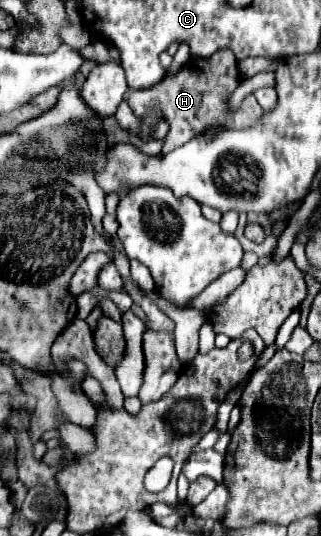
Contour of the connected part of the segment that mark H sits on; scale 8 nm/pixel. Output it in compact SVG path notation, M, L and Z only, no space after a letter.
M219 50L211 58L189 58L175 76L161 80L155 86L155 92L153 92L153 86L147 90L129 90L125 98L131 110L135 112L135 116L147 114L153 104L163 110L165 120L171 124L171 130L165 138L165 146L161 150L161 154L167 154L173 148L189 142L191 140L189 134L197 136L211 126L225 126L225 128L235 128L235 130L253 126L255 118L259 118L259 114L265 114L263 108L255 102L255 98L245 98L239 110L231 114L227 112L227 98L239 86L239 82L241 82L241 76L239 76L235 56L229 50Z

